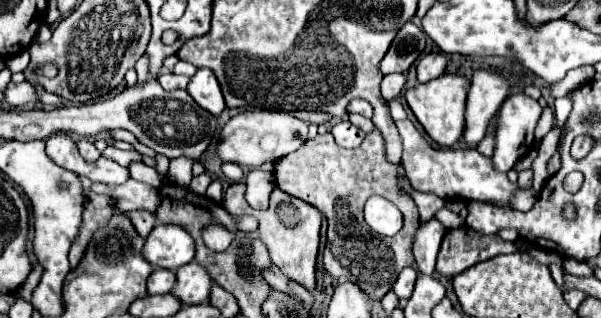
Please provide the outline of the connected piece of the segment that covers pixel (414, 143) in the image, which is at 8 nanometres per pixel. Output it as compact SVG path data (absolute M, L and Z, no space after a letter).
M409 119L397 121L399 135L403 137L403 165L409 183L423 193L435 193L443 199L467 199L467 201L487 201L499 207L509 207L509 197L517 189L507 179L507 173L493 171L489 157L481 155L477 149L433 149Z

